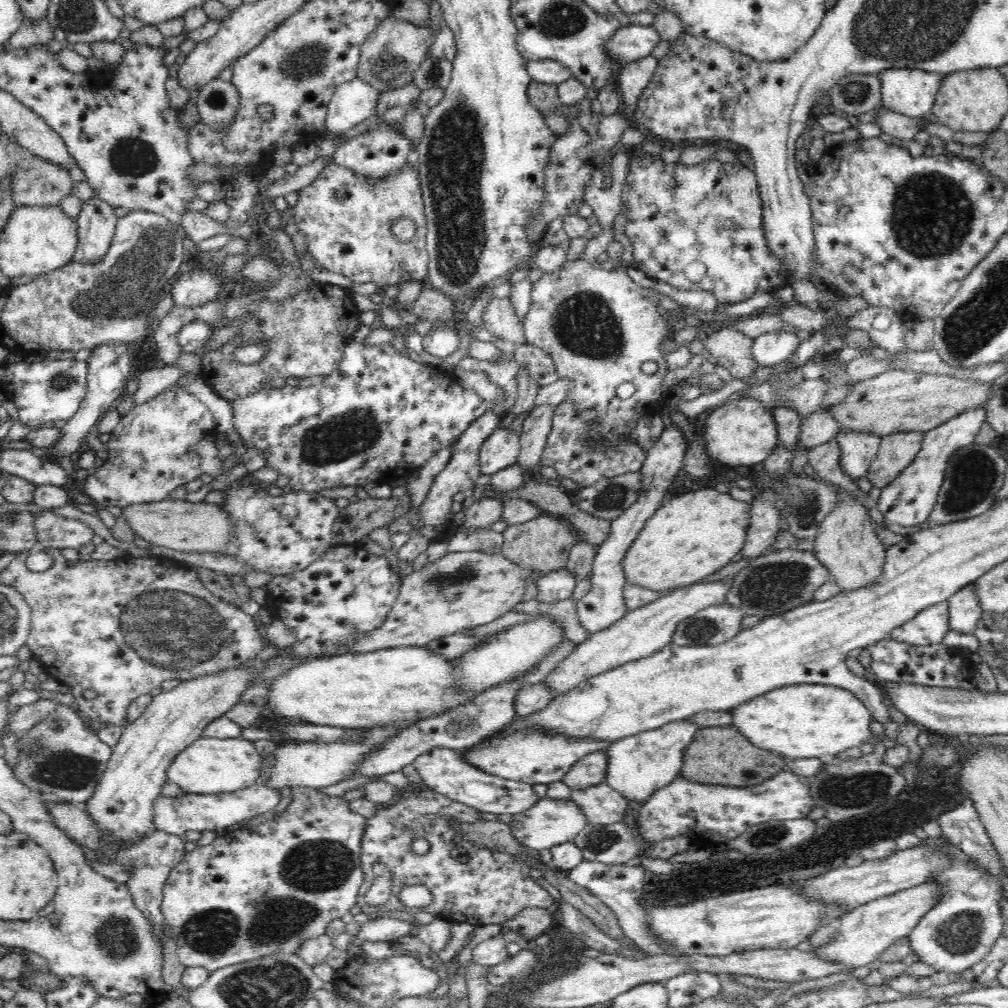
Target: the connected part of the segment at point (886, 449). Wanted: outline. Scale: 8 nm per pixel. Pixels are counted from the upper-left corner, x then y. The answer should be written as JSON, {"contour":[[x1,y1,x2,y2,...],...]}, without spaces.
{"contour":[[895,432,881,437,878,454,870,464,867,477,881,490,894,480,921,449,925,432]]}

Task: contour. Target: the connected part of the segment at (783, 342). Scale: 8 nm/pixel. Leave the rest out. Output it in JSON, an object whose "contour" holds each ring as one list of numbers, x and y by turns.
{"contour":[[772,330,753,339,751,351,760,367,774,366,794,354,800,343,794,332]]}

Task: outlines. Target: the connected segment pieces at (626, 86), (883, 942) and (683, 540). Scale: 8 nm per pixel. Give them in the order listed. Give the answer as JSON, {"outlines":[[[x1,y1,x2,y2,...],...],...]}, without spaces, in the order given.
{"outlines":[[[650,55,644,59,640,58,640,60,630,62,619,70,619,87,623,102,621,109,629,116,634,114,642,91,650,83,656,68,658,68,658,62,660,60]],[[938,883,918,884,917,887,883,896,869,903,861,904,848,911,837,922,834,940,814,949,822,959,844,963,848,967,867,966,870,962,879,961,879,956,896,941,910,934,920,919,930,908,934,908,940,900]],[[707,487,702,490,690,491,682,493,681,495,676,494,675,497,670,497,668,502,664,502,658,511,655,512,654,516,650,517,643,527,643,530,639,533,637,540,634,540,632,547,626,552,624,561,621,567,625,573,627,584,636,584,641,588,647,590,654,590,655,592,672,592,680,587,686,587,694,583,698,583,705,580,710,574,728,566,732,563,732,558,739,554,745,546,747,533,749,532,749,521,751,520,750,502,740,501,734,499,730,493,722,493,714,489,714,487]]]}

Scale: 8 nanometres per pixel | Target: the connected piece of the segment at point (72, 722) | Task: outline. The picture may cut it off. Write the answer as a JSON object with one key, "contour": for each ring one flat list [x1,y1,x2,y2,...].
{"contour":[[58,704,44,720,22,732,18,744,19,756,13,767,14,776,26,787,40,792,44,801,67,801,80,809,84,809,86,802,93,796,94,788,106,770,112,754,112,748,102,742,97,733,90,729,70,706,64,704]]}

